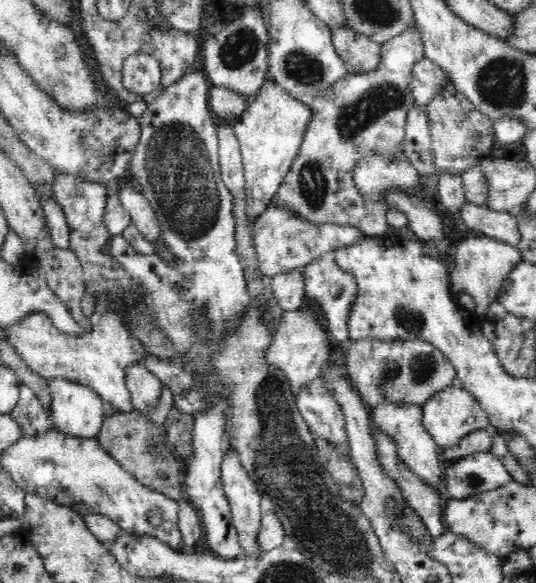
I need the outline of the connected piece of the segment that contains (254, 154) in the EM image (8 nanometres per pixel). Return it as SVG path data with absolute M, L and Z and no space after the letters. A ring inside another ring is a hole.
M267 74L267 78L265 82L262 84L262 87L258 90L256 96L248 103L247 110L243 112L243 114L239 117L239 120L234 124L234 133L237 137L237 140L240 144L240 151L242 152L242 163L243 168L245 169L245 191L246 191L246 200L247 200L247 213L250 217L250 222L252 222L252 236L253 236L253 225L255 221L267 208L271 205L271 200L273 200L273 196L279 190L279 185L283 182L285 176L287 176L287 172L291 170L291 165L295 162L295 158L297 154L299 154L299 148L301 148L301 142L303 142L303 134L305 134L305 130L307 130L307 126L309 122L311 122L311 107L309 105L305 105L303 102L299 101L296 98L293 98L282 86L279 86L270 76Z

